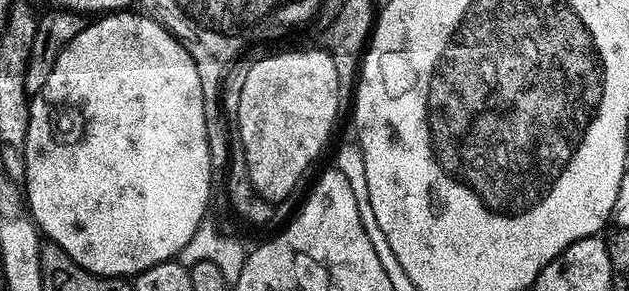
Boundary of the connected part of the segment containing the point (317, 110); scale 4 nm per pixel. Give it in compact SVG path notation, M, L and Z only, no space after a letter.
M314 49L315 51L283 51L280 55L267 55L264 59L255 59L249 69L249 77L245 77L245 89L241 89L241 97L237 108L237 116L239 115L239 131L237 137L243 146L243 156L247 162L247 177L251 182L251 187L260 195L265 202L278 205L282 199L287 199L291 195L291 190L299 183L299 178L303 175L307 163L311 163L323 151L323 146L327 143L327 138L331 135L331 126L335 123L335 115L340 114L337 97L337 77L333 69L333 61L327 52L322 49Z

